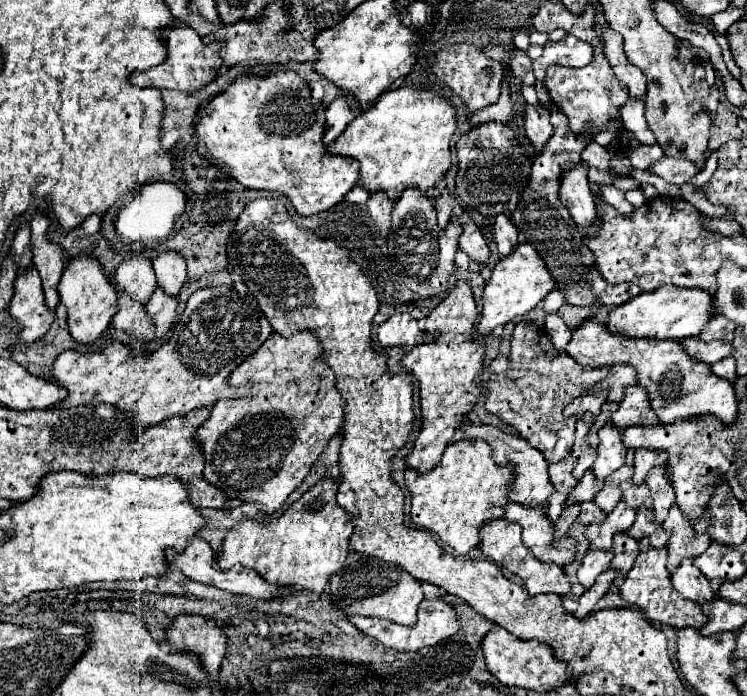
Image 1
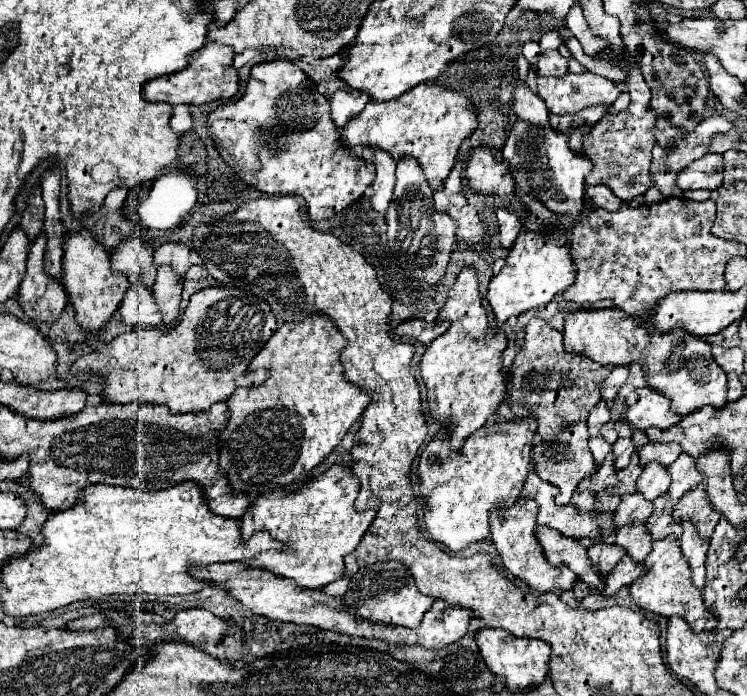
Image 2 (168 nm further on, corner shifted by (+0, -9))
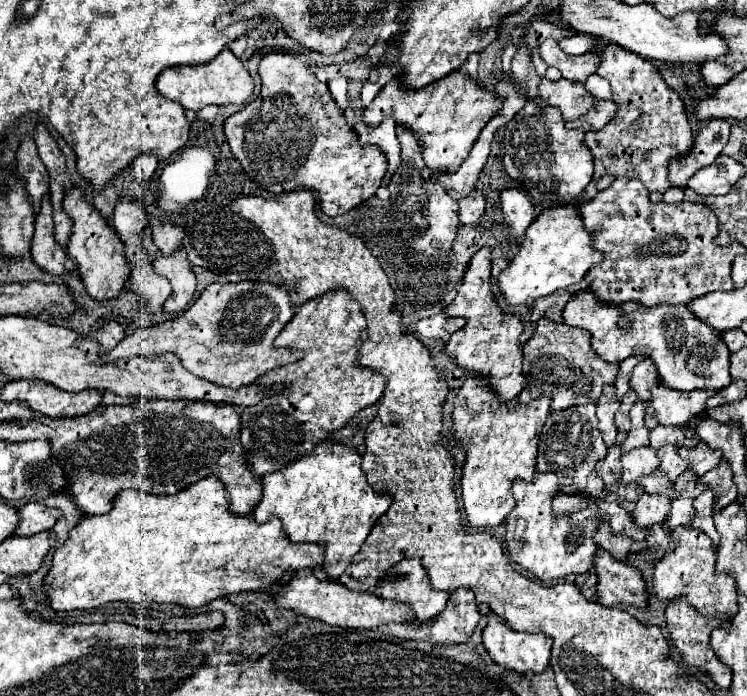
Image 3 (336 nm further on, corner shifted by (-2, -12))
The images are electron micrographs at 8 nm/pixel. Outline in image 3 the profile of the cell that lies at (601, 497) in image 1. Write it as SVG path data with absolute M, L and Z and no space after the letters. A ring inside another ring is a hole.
M652 446L634 448L634 452L622 452L622 482L632 482L642 474L652 472L658 466L658 456Z

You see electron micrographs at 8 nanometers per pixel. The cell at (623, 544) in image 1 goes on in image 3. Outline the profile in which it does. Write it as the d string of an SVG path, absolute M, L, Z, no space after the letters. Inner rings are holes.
M642 492L642 496L636 502L636 510L632 514L638 524L650 528L650 526L666 520L668 512L670 512L668 496L650 496L650 494Z

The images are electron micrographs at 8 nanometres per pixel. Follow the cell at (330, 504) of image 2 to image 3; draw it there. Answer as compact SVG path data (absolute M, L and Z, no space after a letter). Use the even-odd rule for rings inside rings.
M324 440L314 452L302 456L302 460L296 460L262 480L264 496L254 510L256 522L278 516L290 540L326 544L328 564L322 570L334 578L342 576L352 562L352 556L366 542L376 520L392 504L392 496L378 494L368 484L360 464L362 454L356 446Z

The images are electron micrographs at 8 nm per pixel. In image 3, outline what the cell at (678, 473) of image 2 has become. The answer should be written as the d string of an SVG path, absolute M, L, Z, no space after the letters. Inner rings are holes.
M698 442L698 444L692 446L692 448L682 448L682 450L680 450L680 456L690 462L690 468L692 468L698 476L702 476L704 472L712 470L712 468L718 464L718 460L722 458L722 452L710 448L708 444Z

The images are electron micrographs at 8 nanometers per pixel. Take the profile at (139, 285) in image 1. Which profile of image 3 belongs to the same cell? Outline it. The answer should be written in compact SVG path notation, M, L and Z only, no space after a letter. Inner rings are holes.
M120 196L114 208L114 218L112 224L116 228L116 232L122 236L124 242L128 242L132 236L140 234L144 248L150 252L150 260L154 260L158 256L158 248L152 242L152 232L150 232L150 222L146 218L146 212L142 206L138 206L136 202L132 202L128 196Z

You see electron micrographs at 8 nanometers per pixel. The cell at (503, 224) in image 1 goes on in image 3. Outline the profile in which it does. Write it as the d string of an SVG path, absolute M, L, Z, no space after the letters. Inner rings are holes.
M518 188L502 190L502 214L504 222L512 228L512 234L524 234L534 220L534 206L528 196Z

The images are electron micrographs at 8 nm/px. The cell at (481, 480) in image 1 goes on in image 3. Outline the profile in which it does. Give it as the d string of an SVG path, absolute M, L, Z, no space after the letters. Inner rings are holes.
M470 372L458 392L458 398L454 402L454 438L456 438L456 444L452 446L458 446L466 452L466 462L464 462L464 468L462 468L462 502L464 502L464 510L466 510L466 522L472 526L472 528L492 528L492 526L498 526L500 522L504 522L504 518L510 514L510 510L514 508L514 496L512 496L512 482L516 478L522 478L522 480L532 480L534 474L536 474L536 452L538 452L538 440L540 440L540 430L542 430L542 424L546 422L546 416L550 414L550 398L548 396L542 396L538 398L536 402L532 404L502 404L498 400L498 396L494 396L494 392L490 392L490 384L486 384L484 376L474 376L474 372Z

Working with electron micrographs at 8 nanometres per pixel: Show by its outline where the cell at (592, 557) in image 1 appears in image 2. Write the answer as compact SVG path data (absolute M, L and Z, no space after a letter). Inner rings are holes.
M598 543L588 549L588 557L590 557L592 565L596 565L596 571L602 577L608 575L624 555L626 555L624 549L620 549L618 545L610 545L610 543Z

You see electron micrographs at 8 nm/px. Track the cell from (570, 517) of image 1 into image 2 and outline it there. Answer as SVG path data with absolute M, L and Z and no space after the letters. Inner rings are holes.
M582 491L582 493L574 493L570 503L576 507L576 511L588 511L590 513L596 505L596 497L590 491Z

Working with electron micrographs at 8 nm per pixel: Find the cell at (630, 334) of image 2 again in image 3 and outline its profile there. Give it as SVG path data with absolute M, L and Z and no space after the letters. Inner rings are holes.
M582 292L572 296L564 306L564 322L576 328L586 328L592 334L592 348L594 352L606 362L622 362L634 354L650 356L660 372L660 378L666 386L676 390L722 390L730 380L730 350L720 340L722 334L714 332L708 324L702 324L688 306L684 304L656 304L654 308L642 308L642 304L614 304L614 306L600 306L598 298L592 292Z

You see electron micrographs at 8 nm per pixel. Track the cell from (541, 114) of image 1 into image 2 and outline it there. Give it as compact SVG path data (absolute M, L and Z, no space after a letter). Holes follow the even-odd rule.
M518 83L514 93L514 113L518 119L532 123L538 129L548 127L548 109L544 101L528 89L528 85Z

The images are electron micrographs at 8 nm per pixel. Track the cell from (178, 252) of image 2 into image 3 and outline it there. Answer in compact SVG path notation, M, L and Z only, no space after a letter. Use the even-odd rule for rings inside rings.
M152 218L152 238L162 254L172 254L180 248L180 240L184 238L184 228L168 220Z

